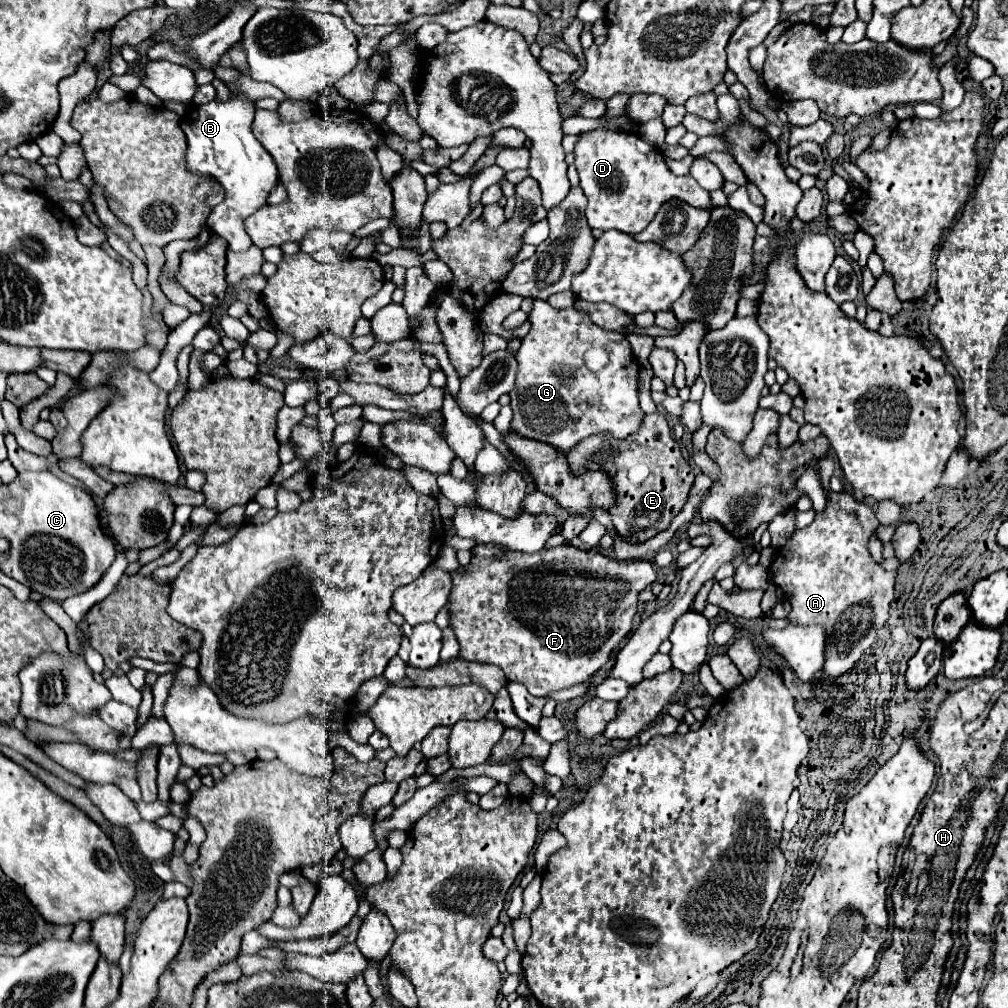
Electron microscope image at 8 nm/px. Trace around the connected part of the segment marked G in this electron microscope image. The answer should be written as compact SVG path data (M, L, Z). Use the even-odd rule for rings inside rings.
M532 300L532 312L530 312L532 328L524 336L522 346L518 350L518 374L516 374L516 386L510 392L510 406L514 410L512 418L512 428L534 440L548 442L564 452L574 448L580 440L592 436L592 434L602 434L610 432L614 438L626 438L642 426L642 408L638 404L638 372L640 364L632 356L630 342L626 340L624 334L616 332L606 332L604 328L598 328L586 314L566 308L566 310L556 310L544 300ZM600 346L608 352L610 362L606 368L592 372L584 364L584 352L588 348Z

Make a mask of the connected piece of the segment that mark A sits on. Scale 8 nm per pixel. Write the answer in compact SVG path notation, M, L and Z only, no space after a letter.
M828 492L824 512L818 512L814 522L794 532L792 540L776 552L770 566L772 582L784 590L792 610L788 620L794 624L824 624L826 626L826 664L824 674L840 676L860 660L860 640L876 640L876 630L888 620L888 608L894 598L896 572L886 572L874 562L868 550L870 536L880 526L876 514L866 504L852 498L848 492Z

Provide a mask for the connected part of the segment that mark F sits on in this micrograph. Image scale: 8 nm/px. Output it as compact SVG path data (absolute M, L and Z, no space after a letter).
M474 546L470 566L452 574L450 592L450 626L460 642L460 656L470 662L500 666L508 680L520 682L532 696L548 696L550 692L586 682L600 666L606 664L610 652L632 628L638 592L656 580L650 560L616 562L604 552L580 550L574 546L556 546L536 554L504 552L502 548Z

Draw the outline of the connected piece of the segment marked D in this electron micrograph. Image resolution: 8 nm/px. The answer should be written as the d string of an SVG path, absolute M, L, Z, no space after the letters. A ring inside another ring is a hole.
M596 128L590 132L578 134L580 140L576 142L574 156L576 156L576 170L580 176L580 186L584 194L588 196L588 206L586 206L586 218L590 228L600 228L600 230L622 230L626 234L638 234L644 230L654 214L658 212L660 204L664 204L670 198L680 198L692 206L702 206L702 208L712 208L710 196L704 188L698 186L698 182L692 176L674 176L666 162L664 156L658 148L646 144L640 134L636 132L614 132L610 128Z

